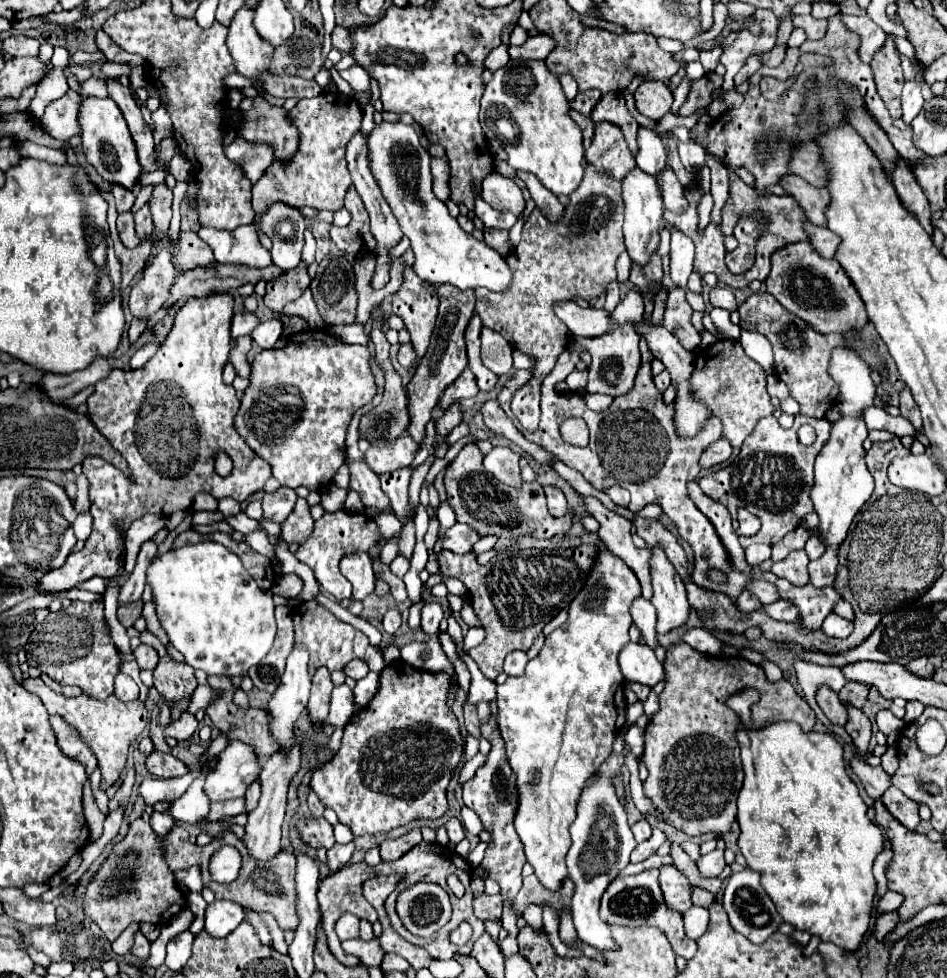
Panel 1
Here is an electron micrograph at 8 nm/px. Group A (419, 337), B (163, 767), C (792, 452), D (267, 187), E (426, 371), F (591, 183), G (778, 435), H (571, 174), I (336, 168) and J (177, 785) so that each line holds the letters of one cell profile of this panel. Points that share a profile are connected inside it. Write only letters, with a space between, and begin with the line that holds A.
A
B
C G
D I
E
F
H
J

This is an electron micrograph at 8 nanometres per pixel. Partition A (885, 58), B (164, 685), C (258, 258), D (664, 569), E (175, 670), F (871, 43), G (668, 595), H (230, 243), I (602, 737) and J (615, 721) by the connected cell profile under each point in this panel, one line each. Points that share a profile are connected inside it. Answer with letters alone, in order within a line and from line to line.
A
B E
C H
D G
F
I J

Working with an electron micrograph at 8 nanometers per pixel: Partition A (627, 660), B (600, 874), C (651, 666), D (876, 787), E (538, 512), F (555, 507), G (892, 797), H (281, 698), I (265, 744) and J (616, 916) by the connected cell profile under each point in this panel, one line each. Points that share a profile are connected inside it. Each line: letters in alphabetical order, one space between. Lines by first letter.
A C
B
D
E
F
G
H
I
J

